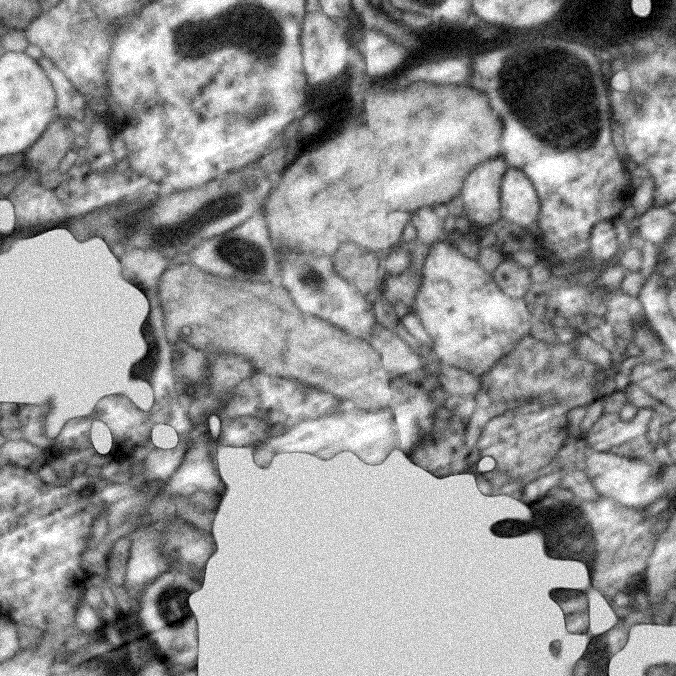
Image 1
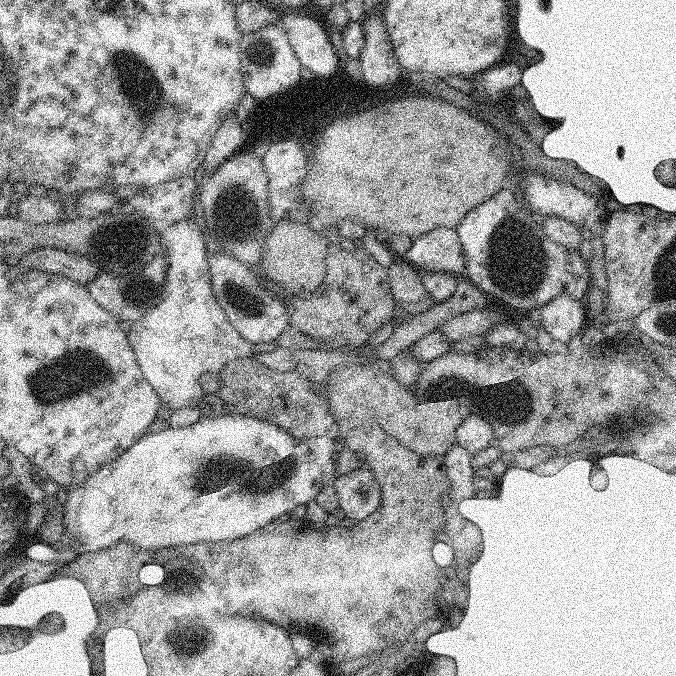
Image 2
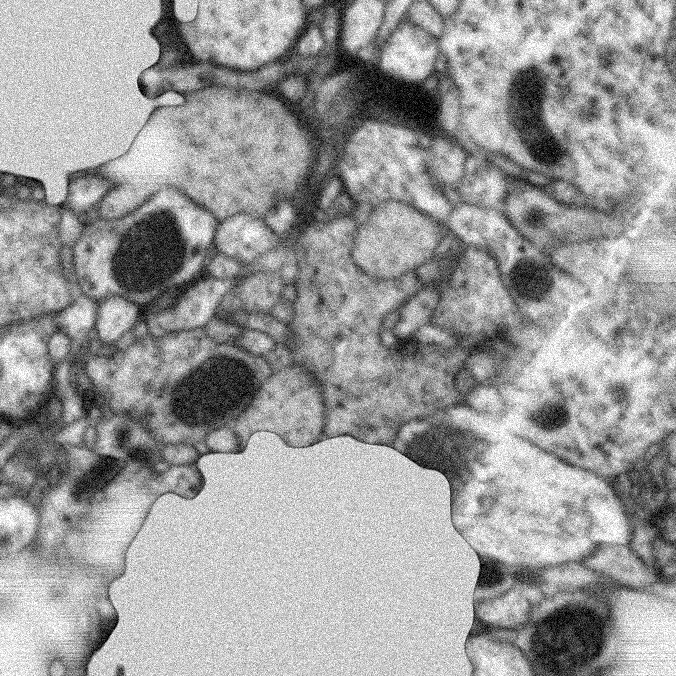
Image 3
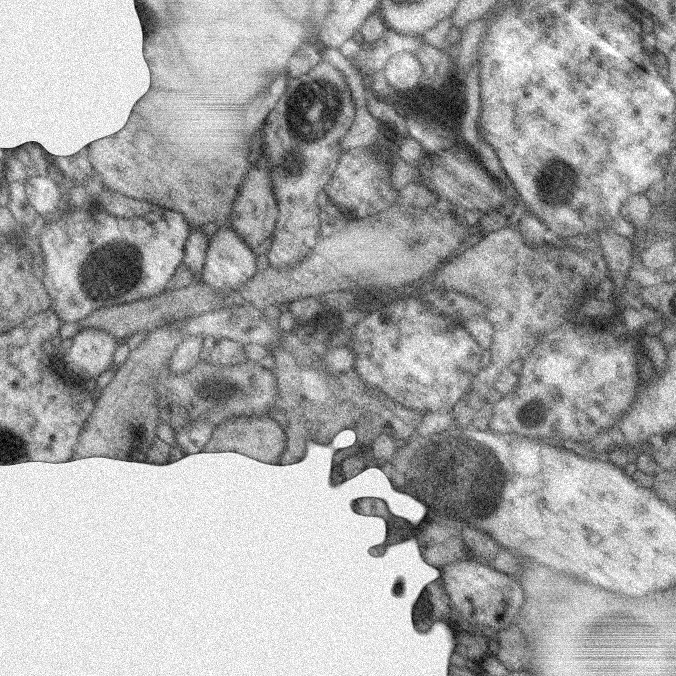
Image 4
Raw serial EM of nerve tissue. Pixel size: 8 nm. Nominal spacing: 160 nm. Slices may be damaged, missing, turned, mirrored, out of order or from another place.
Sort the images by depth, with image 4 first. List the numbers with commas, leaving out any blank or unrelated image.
4, 3, 2, 1

